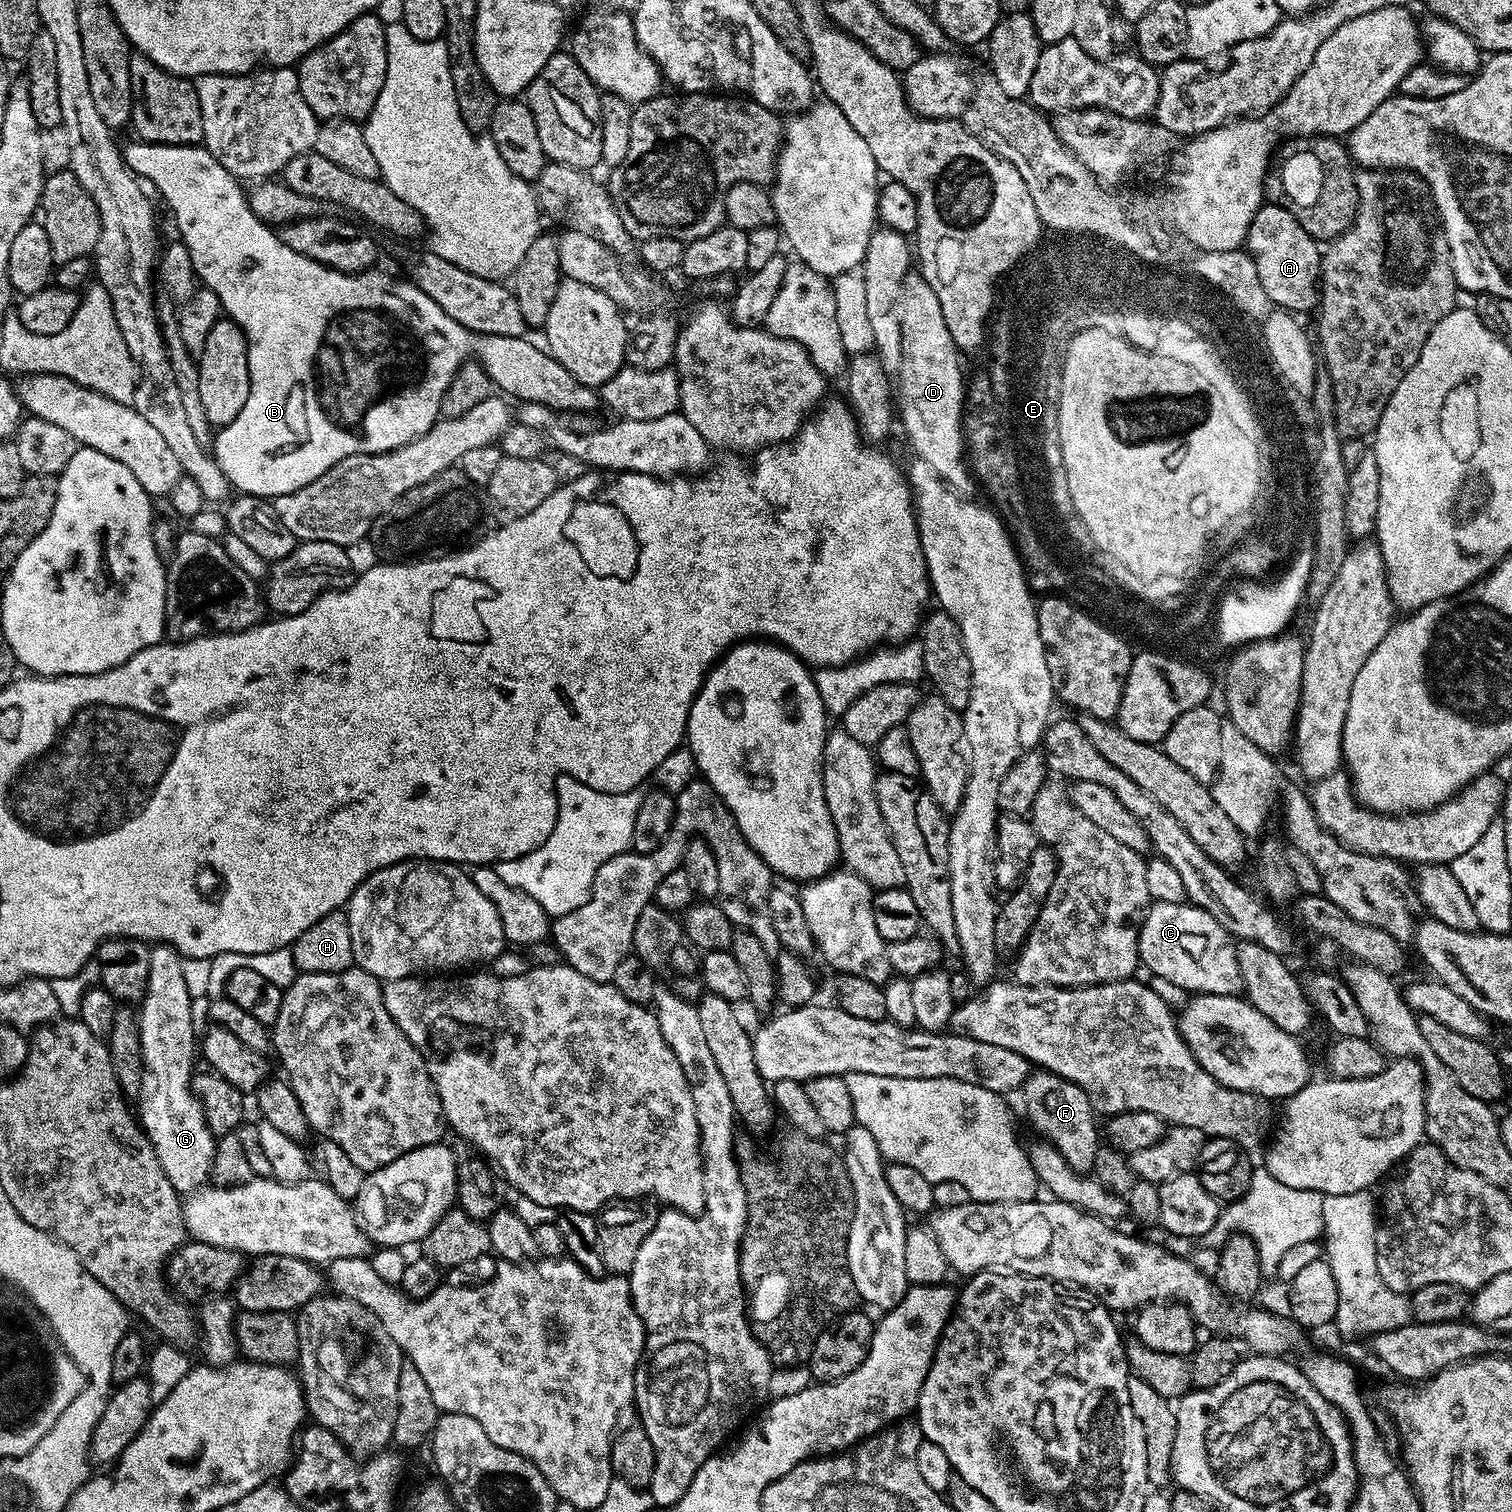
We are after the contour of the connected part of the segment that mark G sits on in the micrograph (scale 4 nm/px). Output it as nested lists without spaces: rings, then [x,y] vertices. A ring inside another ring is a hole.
[[[169,944],[155,945],[149,951],[148,957],[150,978],[146,994],[138,1004],[140,1056],[144,1059],[144,1073],[138,1093],[138,1123],[154,1146],[158,1162],[162,1162],[162,1170],[166,1178],[170,1178],[174,1190],[181,1194],[191,1194],[209,1183],[217,1144],[217,1137],[212,1135],[212,1127],[208,1124],[204,1106],[192,1092],[192,1077],[198,1068],[198,1032],[196,1036],[196,1020],[192,1017],[194,1001],[190,990],[186,990],[186,981],[182,975],[185,957]]]

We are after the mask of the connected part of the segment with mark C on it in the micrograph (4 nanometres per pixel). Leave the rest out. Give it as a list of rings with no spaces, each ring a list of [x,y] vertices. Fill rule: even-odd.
[[[1155,902],[1140,924],[1140,963],[1148,972],[1180,986],[1185,994],[1235,996],[1243,993],[1237,941],[1206,910],[1191,902]]]

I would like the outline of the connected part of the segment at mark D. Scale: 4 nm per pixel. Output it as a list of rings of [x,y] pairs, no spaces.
[[[909,274],[903,280],[902,294],[900,295],[900,309],[898,310],[898,322],[902,326],[902,362],[900,363],[900,370],[898,373],[898,418],[904,422],[904,428],[908,434],[908,442],[916,451],[915,455],[922,462],[929,464],[934,472],[948,483],[948,487],[957,490],[968,490],[972,484],[972,480],[968,477],[969,461],[966,459],[966,441],[964,438],[964,430],[962,421],[964,418],[964,401],[966,399],[966,380],[964,384],[964,372],[960,369],[960,359],[962,353],[956,347],[954,338],[950,338],[950,330],[946,330],[946,318],[942,318],[942,306],[938,306],[938,298],[934,295],[934,290],[930,290],[928,283],[919,276],[919,274]]]

